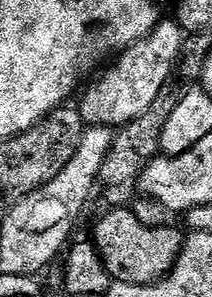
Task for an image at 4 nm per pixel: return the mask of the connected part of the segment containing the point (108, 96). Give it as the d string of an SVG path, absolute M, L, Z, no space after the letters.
M166 19L159 20L146 37L141 41L137 41L135 45L129 45L126 50L117 54L113 58L115 60L91 83L86 89L86 94L82 97L82 105L80 104L80 112L83 122L87 126L104 125L107 127L121 127L135 121L140 115L144 115L144 111L148 111L148 107L152 107L152 103L156 103L156 99L167 88L170 72L175 72L176 66L179 64L180 58L184 52L184 30L177 20Z

